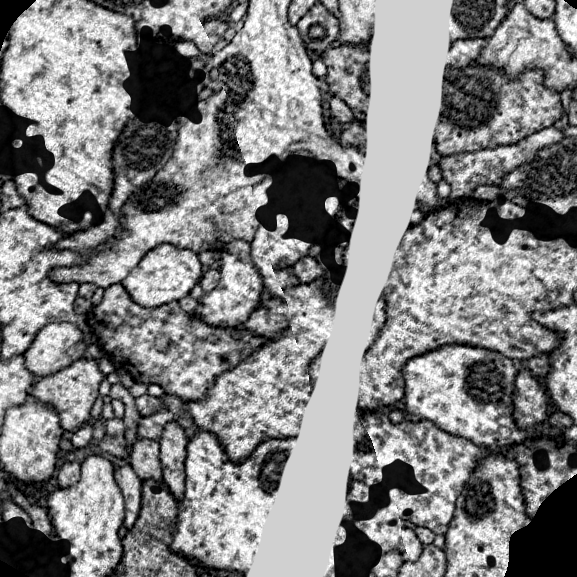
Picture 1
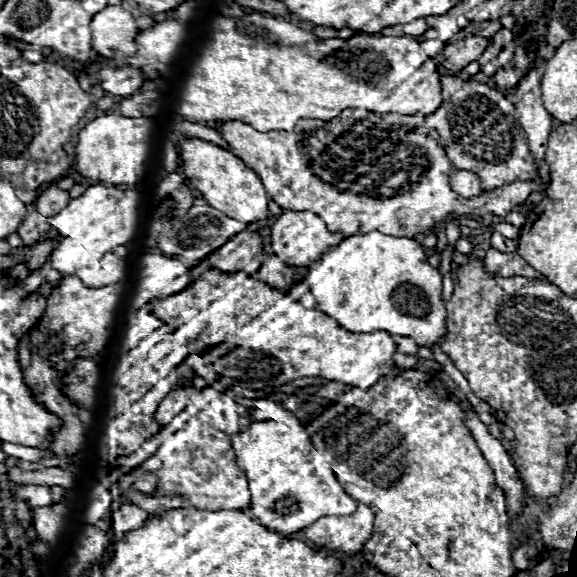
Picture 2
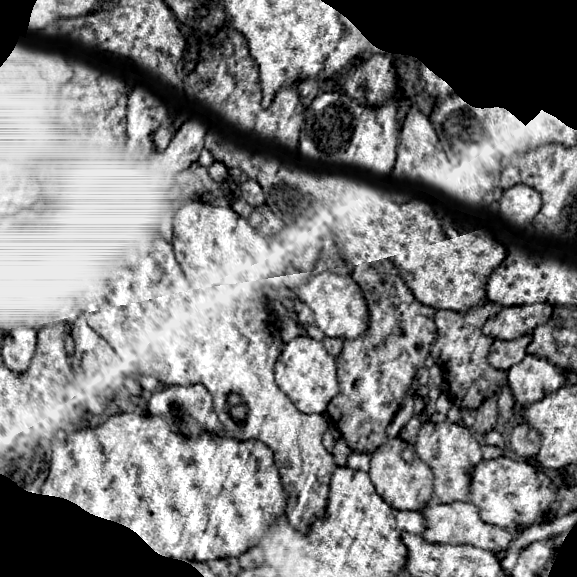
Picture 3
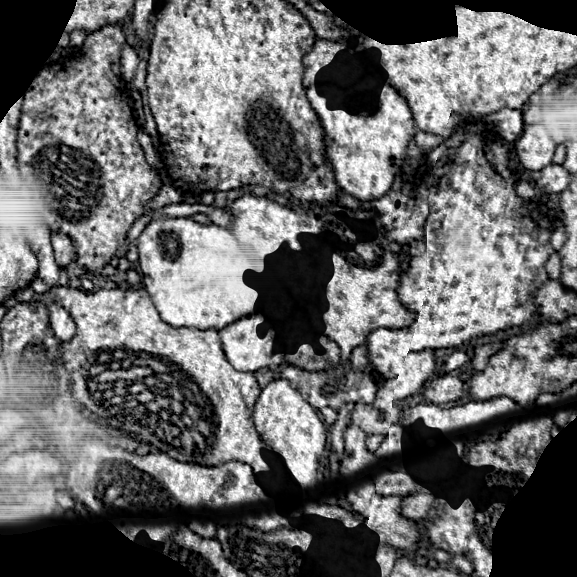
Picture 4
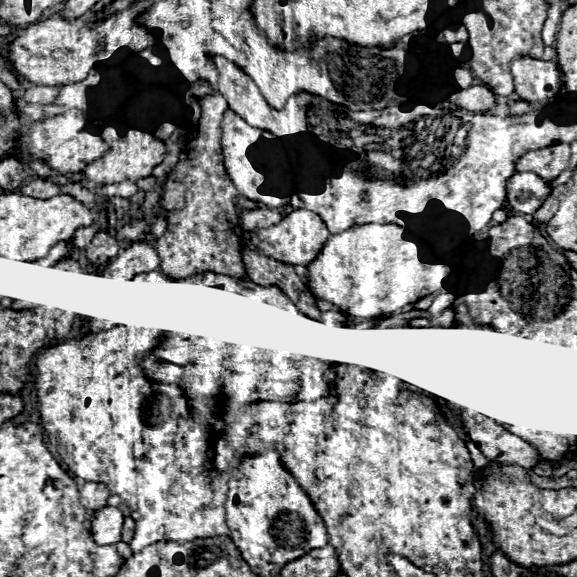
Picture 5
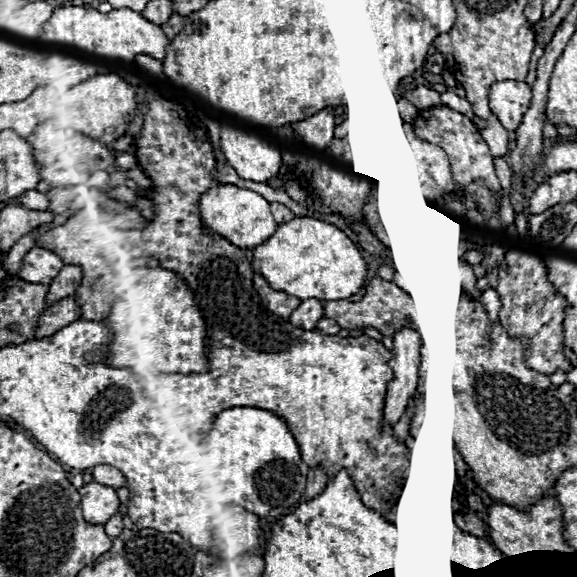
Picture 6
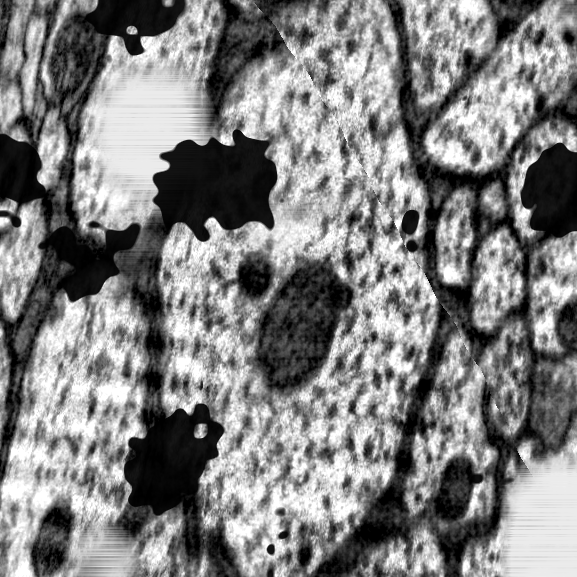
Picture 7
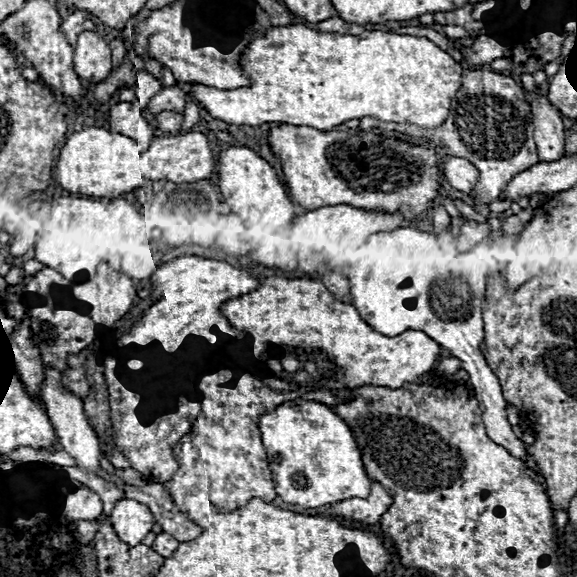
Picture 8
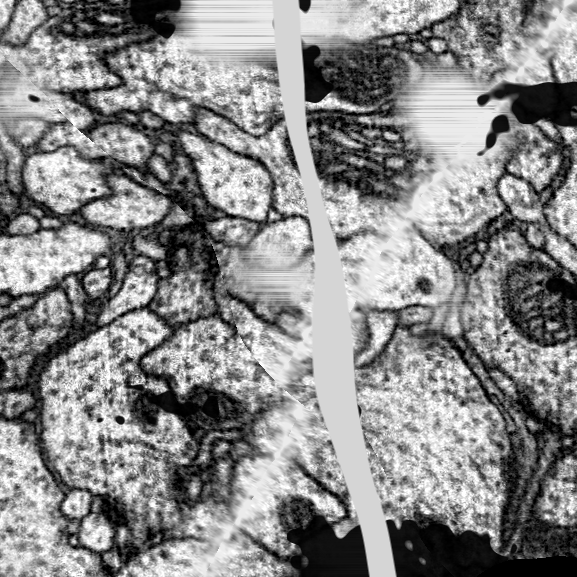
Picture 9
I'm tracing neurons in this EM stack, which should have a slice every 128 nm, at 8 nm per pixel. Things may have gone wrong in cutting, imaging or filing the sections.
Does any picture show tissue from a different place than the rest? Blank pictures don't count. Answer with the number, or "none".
7

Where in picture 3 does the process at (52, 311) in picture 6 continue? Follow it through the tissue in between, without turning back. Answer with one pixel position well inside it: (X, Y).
(512, 322)

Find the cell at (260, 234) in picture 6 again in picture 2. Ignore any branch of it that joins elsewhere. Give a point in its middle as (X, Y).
(299, 238)

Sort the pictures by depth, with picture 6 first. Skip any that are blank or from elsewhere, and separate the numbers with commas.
6, 3, 1, 5, 9, 4, 2, 8

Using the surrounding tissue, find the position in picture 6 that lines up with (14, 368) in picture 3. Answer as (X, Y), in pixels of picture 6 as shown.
(515, 87)

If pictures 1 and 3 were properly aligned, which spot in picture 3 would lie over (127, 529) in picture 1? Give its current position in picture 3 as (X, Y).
(572, 370)

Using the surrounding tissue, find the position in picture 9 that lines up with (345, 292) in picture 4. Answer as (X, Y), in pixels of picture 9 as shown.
(221, 360)

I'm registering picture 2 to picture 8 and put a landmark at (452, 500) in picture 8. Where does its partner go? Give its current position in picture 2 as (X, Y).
(426, 501)

